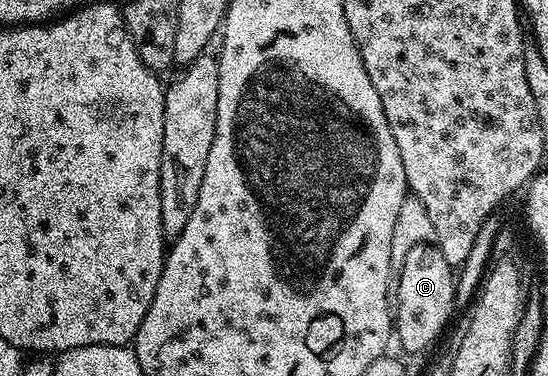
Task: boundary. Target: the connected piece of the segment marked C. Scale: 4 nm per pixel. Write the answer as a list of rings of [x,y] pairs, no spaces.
[[[435,244],[416,246],[407,252],[395,282],[395,338],[405,350],[425,350],[441,334],[453,314],[454,267],[443,260]]]

